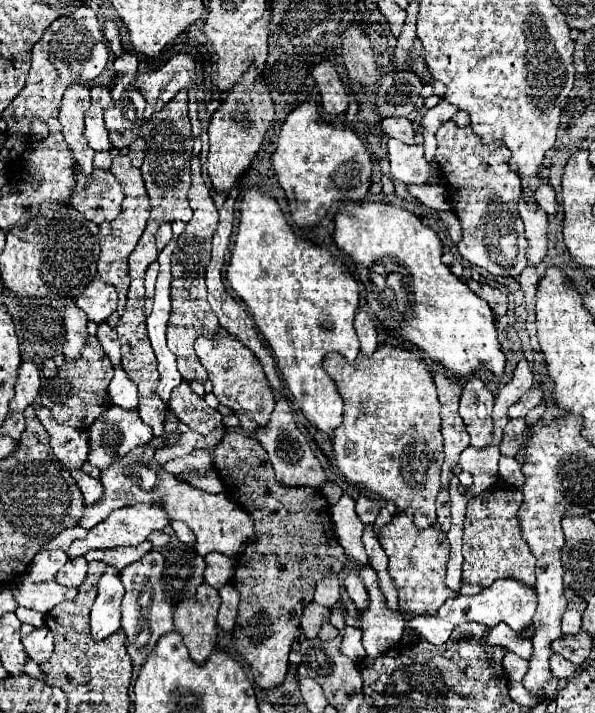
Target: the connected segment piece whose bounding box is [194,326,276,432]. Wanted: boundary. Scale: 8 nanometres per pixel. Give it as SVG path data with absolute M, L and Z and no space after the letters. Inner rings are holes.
M222 326L214 336L206 334L198 336L194 350L202 366L208 370L210 382L214 384L212 388L214 396L220 400L220 404L234 410L234 414L240 418L240 428L244 432L256 432L258 428L264 428L268 424L276 400L258 358L242 342L238 342L232 334L228 334Z

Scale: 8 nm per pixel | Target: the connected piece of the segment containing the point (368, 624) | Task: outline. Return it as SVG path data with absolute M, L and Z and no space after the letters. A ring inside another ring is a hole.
M360 570L360 578L364 580L366 584L366 590L368 590L368 596L370 596L370 606L364 614L360 614L360 620L362 620L362 644L364 644L364 650L370 658L378 658L380 654L388 652L388 648L392 648L396 642L400 642L402 634L404 634L404 616L400 610L390 610L386 606L386 598L378 586L378 576L376 574L362 574Z

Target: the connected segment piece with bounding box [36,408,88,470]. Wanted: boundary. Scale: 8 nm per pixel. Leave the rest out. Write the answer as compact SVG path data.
M38 408L36 416L44 424L46 432L50 434L50 446L56 458L70 470L82 468L84 460L88 458L88 434L82 430L58 424L52 418L52 412L48 408Z

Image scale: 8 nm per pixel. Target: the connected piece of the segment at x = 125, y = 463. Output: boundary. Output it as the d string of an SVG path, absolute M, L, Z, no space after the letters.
M144 444L144 446L136 446L122 458L114 458L110 466L100 472L104 498L92 506L86 506L82 518L76 524L90 530L102 520L106 520L108 514L116 508L140 504L140 502L162 502L170 520L182 520L194 530L200 556L206 556L208 552L220 552L238 558L240 554L244 554L246 546L256 542L254 518L250 516L250 512L238 502L234 502L232 498L228 498L226 494L208 494L176 480L172 474L162 470L162 466L156 462L154 458L156 450L158 448L152 444Z

